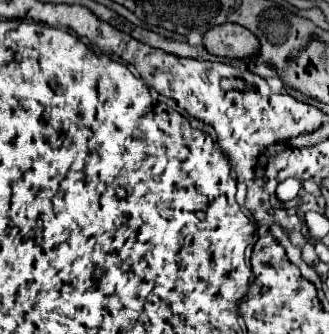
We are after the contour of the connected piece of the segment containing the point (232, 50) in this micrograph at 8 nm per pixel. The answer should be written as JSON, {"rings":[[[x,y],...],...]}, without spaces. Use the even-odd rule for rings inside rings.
{"rings":[[[220,24],[204,34],[204,48],[214,56],[240,60],[258,52],[258,38],[238,24]]]}

